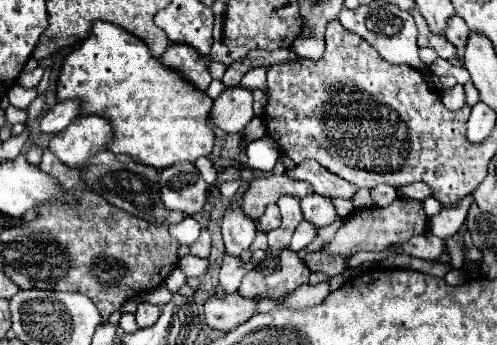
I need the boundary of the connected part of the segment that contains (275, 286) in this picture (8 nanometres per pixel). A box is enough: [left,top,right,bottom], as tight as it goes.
[238,250,310,300]

